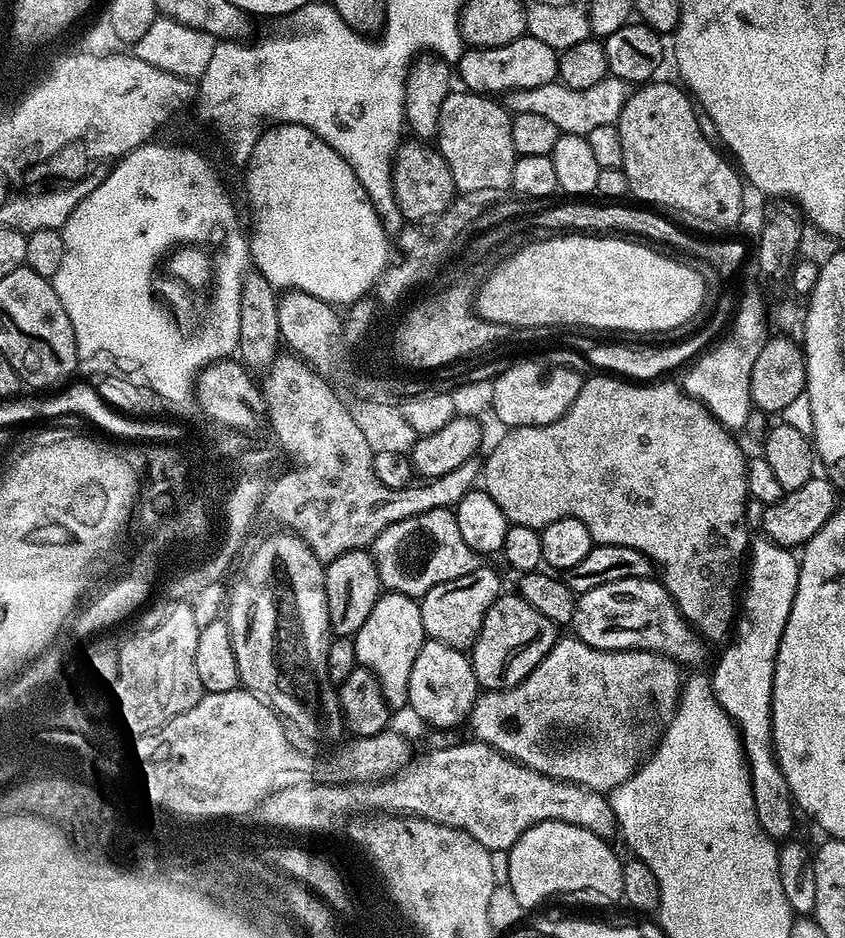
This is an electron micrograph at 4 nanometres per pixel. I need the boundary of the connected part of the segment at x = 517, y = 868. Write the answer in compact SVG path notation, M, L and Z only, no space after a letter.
M557 820L536 824L523 832L512 848L507 849L507 891L512 891L513 898L524 908L532 908L535 904L542 903L547 896L552 896L555 892L597 892L608 900L619 901L622 897L622 860L621 857L616 857L615 850L608 843L605 837L594 834L582 826Z

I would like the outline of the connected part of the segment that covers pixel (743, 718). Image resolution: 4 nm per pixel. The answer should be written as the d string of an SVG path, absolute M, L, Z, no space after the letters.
M767 538L759 539L751 541L746 556L742 603L734 620L734 631L723 645L724 653L717 658L716 665L710 671L710 679L714 698L718 698L722 710L726 710L740 731L758 822L765 835L780 842L791 837L788 835L796 820L792 817L794 801L780 763L776 760L776 749L772 746L772 687L778 646L794 606L794 594L798 594L800 562L793 549L783 548Z

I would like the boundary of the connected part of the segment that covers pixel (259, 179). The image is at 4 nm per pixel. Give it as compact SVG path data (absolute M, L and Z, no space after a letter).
M278 124L264 133L264 139L260 144L260 149L256 151L256 160L251 173L251 188L255 199L255 253L252 255L252 263L255 271L261 272L276 290L291 290L293 292L305 292L314 298L322 298L326 303L333 306L349 306L371 293L376 280L380 279L386 267L390 264L388 258L388 243L390 237L384 231L382 222L362 186L354 174L354 170L334 150L325 142L317 132L301 124Z

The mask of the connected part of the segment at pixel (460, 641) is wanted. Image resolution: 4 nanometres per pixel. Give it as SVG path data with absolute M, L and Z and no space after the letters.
M487 566L475 568L470 574L462 574L462 578L454 578L450 582L434 586L434 590L418 600L425 637L446 642L446 646L461 650L471 649L478 630L482 630L482 618L486 618L486 610L490 610L490 606L494 606L501 595L500 576Z

